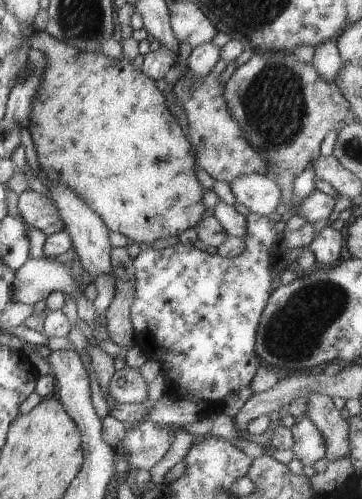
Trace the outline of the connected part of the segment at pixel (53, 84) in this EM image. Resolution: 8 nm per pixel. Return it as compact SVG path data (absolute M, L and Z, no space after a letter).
M36 31L28 38L28 46L40 50L46 58L46 67L40 78L40 85L32 100L30 125L33 144L37 152L40 170L49 181L67 185L76 192L91 207L107 225L110 232L126 236L131 242L139 244L153 244L159 239L169 239L178 236L187 228L194 227L203 218L205 207L202 203L203 187L199 184L195 169L196 160L193 145L187 140L181 126L177 123L167 108L166 95L163 95L156 82L133 67L133 63L125 57L111 58L103 53L75 51L75 48L56 39L47 32Z

